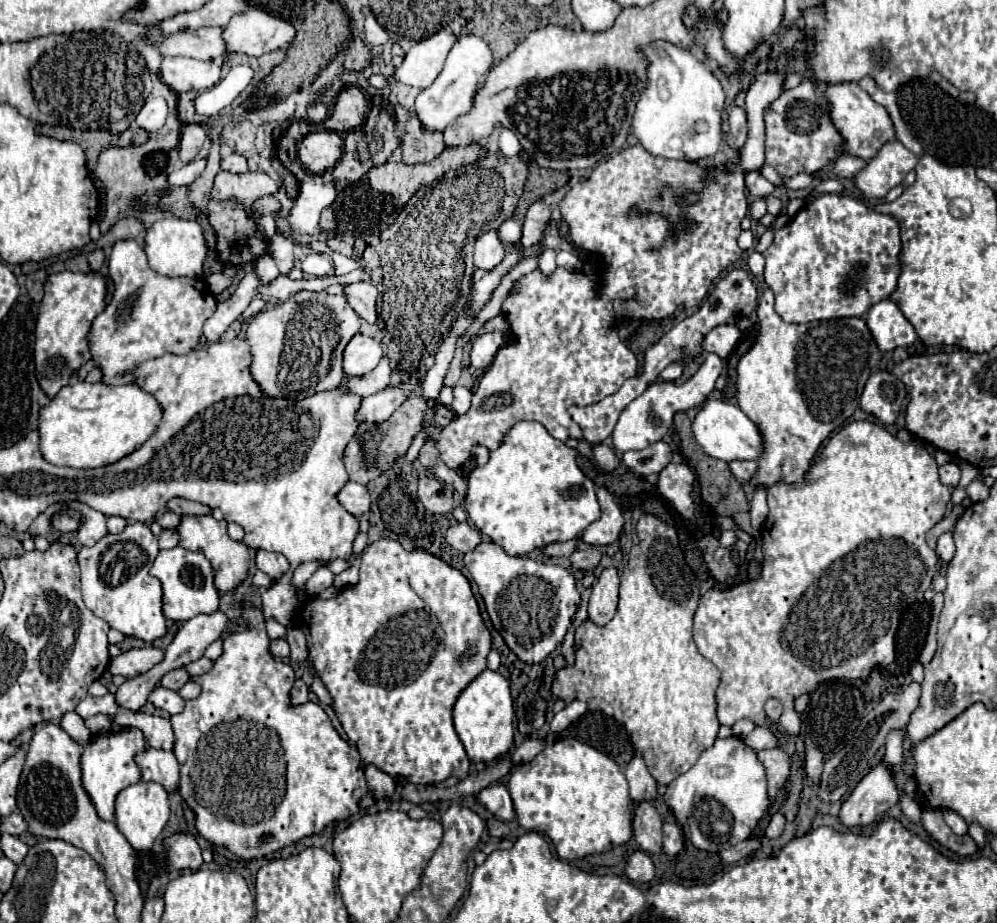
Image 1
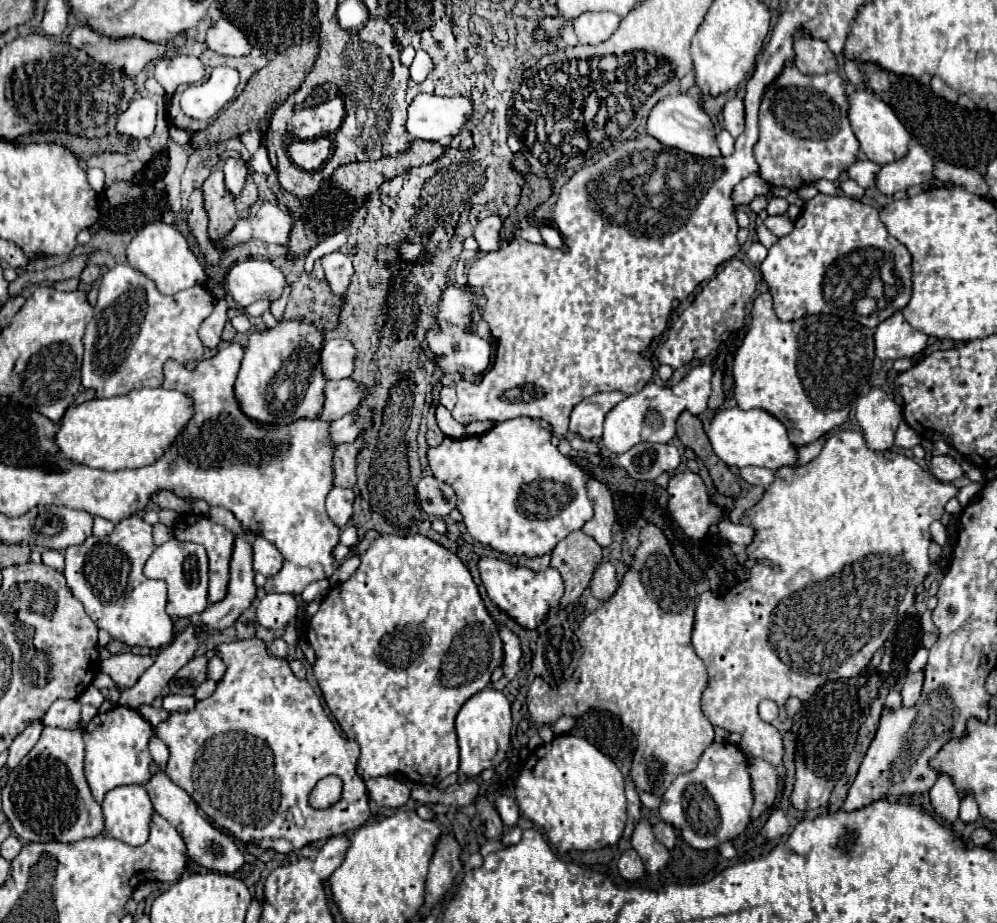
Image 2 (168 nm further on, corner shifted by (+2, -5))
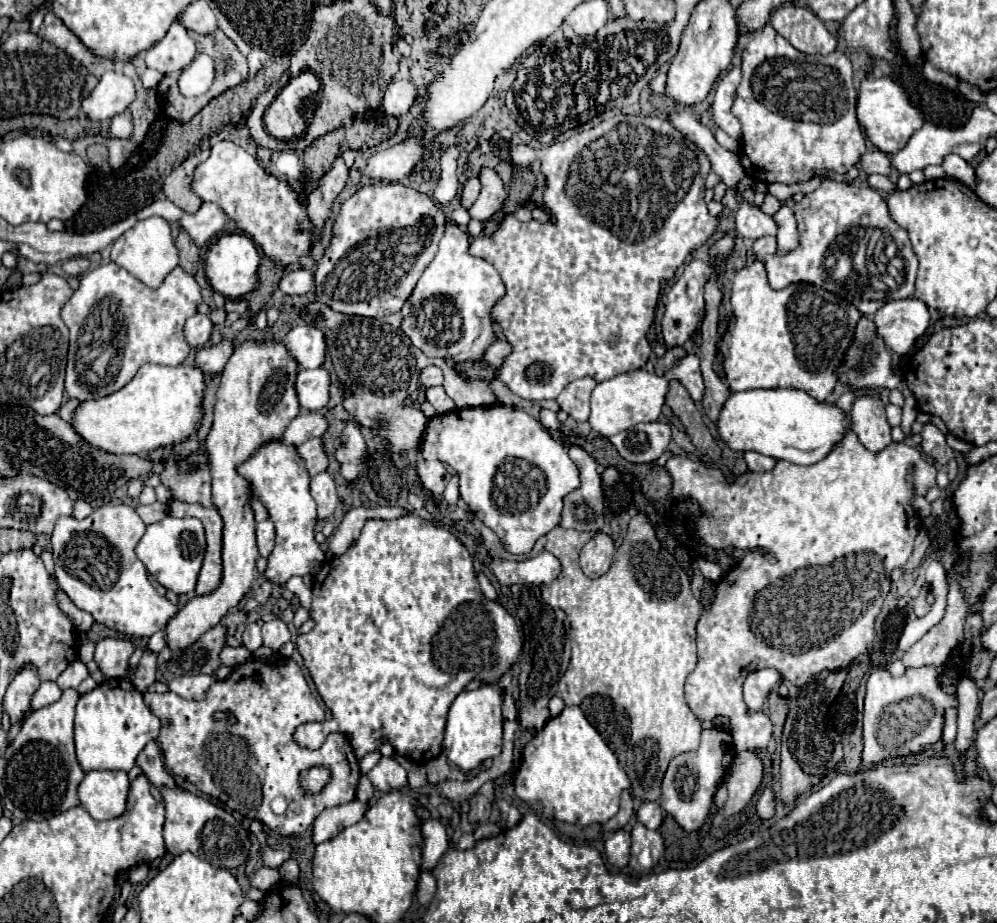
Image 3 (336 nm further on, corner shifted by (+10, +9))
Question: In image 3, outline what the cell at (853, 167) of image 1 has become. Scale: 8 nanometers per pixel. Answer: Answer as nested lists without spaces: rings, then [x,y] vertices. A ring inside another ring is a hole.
[[[876,150],[876,152],[866,152],[860,160],[860,166],[864,172],[868,174],[884,174],[888,176],[892,172],[892,164],[890,164],[890,156]]]

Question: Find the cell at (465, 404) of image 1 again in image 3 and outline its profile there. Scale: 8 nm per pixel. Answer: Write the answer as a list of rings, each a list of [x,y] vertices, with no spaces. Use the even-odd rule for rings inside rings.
[[[428,366],[422,370],[420,374],[420,382],[428,388],[428,386],[440,386],[442,384],[442,370],[438,366]]]

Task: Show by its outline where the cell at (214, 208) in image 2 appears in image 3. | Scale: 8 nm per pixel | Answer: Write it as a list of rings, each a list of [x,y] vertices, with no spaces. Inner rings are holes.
[[[204,150],[200,154],[194,154],[190,158],[186,158],[180,166],[176,166],[164,178],[164,184],[162,184],[164,196],[188,214],[194,214],[202,206],[202,200],[194,192],[190,192],[190,180],[192,180],[192,172],[194,172],[196,164],[206,160],[206,156],[208,156],[208,152]]]

